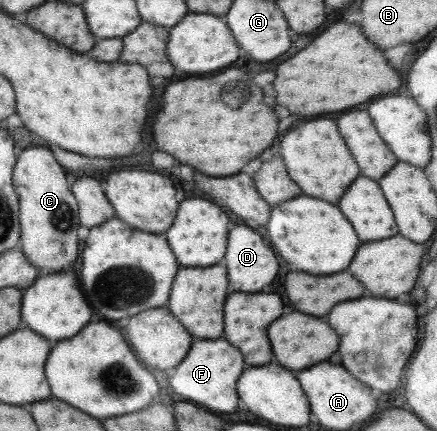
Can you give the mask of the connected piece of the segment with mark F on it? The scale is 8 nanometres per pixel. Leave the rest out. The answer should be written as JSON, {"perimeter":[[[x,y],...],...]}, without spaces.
{"perimeter":[[[197,339],[191,343],[191,349],[181,359],[181,365],[175,367],[175,373],[169,377],[171,389],[185,397],[191,403],[197,403],[201,407],[233,413],[237,405],[237,393],[235,393],[235,381],[241,375],[245,367],[245,361],[241,353],[229,345],[225,339]]]}

